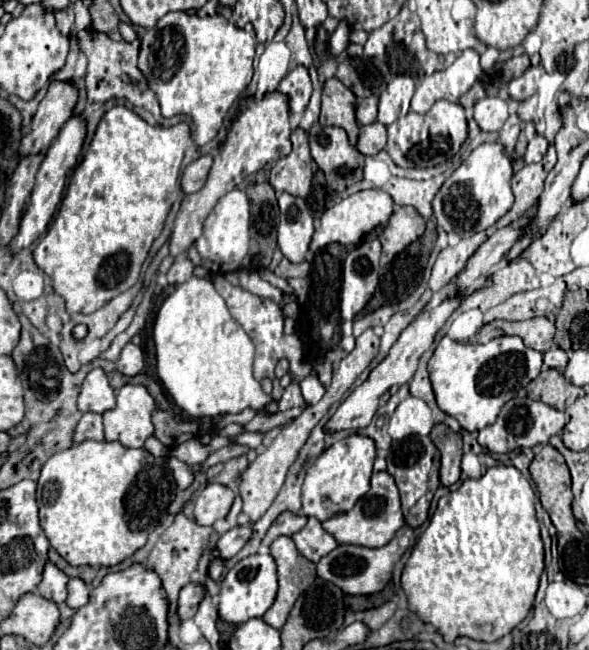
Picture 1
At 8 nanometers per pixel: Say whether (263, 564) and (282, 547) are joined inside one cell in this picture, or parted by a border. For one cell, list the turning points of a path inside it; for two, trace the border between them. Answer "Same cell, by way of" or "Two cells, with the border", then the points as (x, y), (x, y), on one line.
Two cells, with the border (262, 618), (263, 614), (273, 605), (278, 592), (276, 562), (271, 554)

